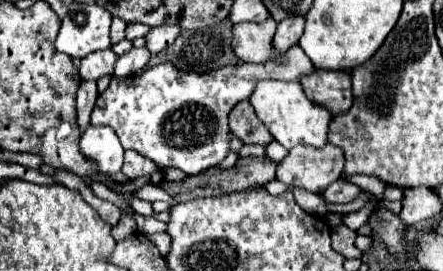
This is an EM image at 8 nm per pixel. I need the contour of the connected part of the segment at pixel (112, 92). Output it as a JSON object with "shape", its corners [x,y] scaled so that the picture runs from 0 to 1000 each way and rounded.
{"shape":[[[670,166],[643,196],[639,232],[535,232],[472,269],[400,262],[391,240],[363,232],[318,277],[255,284],[246,321],[219,358],[205,461],[251,469],[278,550],[318,565],[363,624],[400,616],[422,646],[449,646],[512,579],[521,513],[512,469],[517,410],[571,351],[580,299],[675,292],[707,269],[707,255],[707,232]]]}

